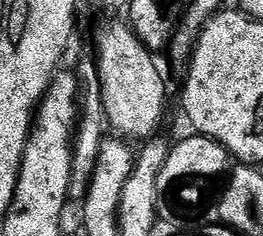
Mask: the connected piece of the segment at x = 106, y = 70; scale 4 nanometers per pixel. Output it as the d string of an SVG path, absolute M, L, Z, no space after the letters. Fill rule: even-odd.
M112 17L96 31L96 52L94 58L100 74L100 92L104 106L104 118L107 126L112 127L117 136L125 140L140 139L147 141L161 130L160 122L164 119L164 79L156 68L153 52L142 45L142 41L132 32L131 26L123 18Z

